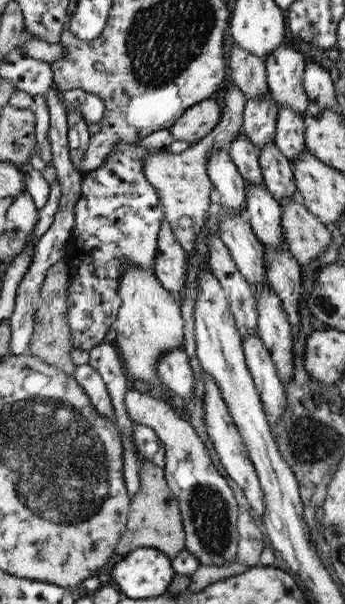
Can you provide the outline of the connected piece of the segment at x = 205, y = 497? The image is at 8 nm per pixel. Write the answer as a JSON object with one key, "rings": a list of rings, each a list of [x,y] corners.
{"rings":[[[128,389],[125,392],[125,407],[127,407],[128,417],[132,419],[132,422],[154,430],[166,450],[164,475],[168,487],[179,501],[182,524],[186,533],[185,548],[198,558],[200,565],[222,566],[235,561],[240,536],[238,533],[239,507],[237,499],[235,499],[233,491],[229,488],[229,478],[219,473],[198,434],[193,430],[190,423],[183,421],[178,416],[172,406],[159,398],[149,396],[147,392],[142,393]]]}

